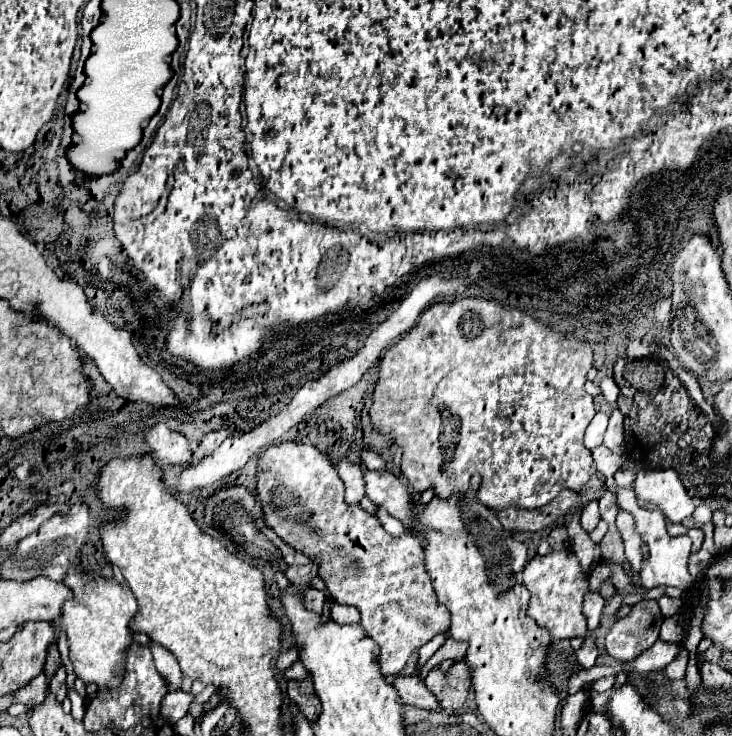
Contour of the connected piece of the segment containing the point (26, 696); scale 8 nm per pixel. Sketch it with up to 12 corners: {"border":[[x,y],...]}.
{"border":[[40,673],[16,691],[16,701],[36,707],[44,701],[46,677]]}

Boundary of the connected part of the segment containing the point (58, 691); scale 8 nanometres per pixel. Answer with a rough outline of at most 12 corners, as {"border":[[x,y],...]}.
{"border":[[64,667],[56,671],[50,681],[50,691],[58,703],[66,697],[66,673]]}

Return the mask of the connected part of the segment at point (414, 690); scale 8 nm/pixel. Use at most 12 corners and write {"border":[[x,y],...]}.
{"border":[[418,675],[396,677],[392,685],[402,703],[440,709]]}

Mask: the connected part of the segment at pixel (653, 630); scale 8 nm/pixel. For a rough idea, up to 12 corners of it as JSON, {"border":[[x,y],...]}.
{"border":[[640,601],[606,635],[618,661],[644,653],[664,617],[656,601]]}

